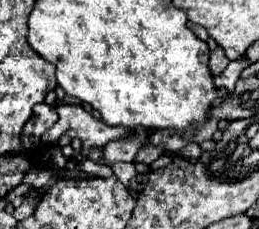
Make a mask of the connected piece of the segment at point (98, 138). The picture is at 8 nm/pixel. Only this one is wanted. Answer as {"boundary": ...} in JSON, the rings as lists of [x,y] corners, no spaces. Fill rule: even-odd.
{"boundary":[[[60,103],[56,105],[58,111],[58,121],[52,129],[48,129],[42,139],[46,143],[58,143],[58,137],[72,129],[78,139],[82,141],[82,155],[88,155],[90,147],[104,147],[112,139],[122,139],[128,137],[132,131],[122,127],[122,125],[106,125],[102,119],[92,117],[92,113],[84,111],[82,105],[72,105],[72,103]]]}

